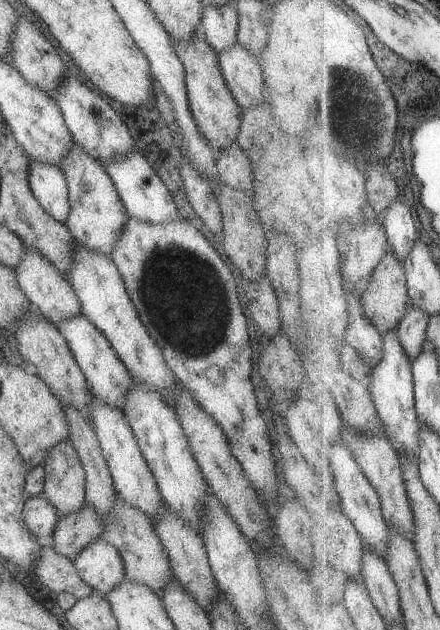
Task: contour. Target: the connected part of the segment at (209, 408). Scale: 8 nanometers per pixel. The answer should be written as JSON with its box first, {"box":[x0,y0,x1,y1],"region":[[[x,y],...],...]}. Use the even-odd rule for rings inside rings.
{"box":[110,217,275,501],"region":[[[129,217],[120,229],[116,238],[115,245],[110,253],[110,260],[115,264],[119,275],[121,276],[125,291],[127,292],[130,302],[137,312],[139,321],[143,324],[147,335],[155,342],[155,345],[161,352],[163,361],[174,375],[175,380],[179,382],[183,389],[186,389],[191,397],[201,406],[204,412],[207,412],[211,419],[221,428],[223,435],[227,438],[231,455],[239,462],[241,471],[246,474],[250,484],[254,487],[259,500],[269,499],[273,501],[275,496],[275,472],[273,472],[273,456],[271,456],[271,446],[267,436],[267,428],[263,418],[259,416],[259,408],[255,401],[255,394],[249,376],[251,368],[252,354],[249,348],[249,334],[243,317],[241,304],[237,300],[237,290],[235,290],[235,280],[231,276],[231,270],[225,266],[225,262],[219,258],[217,252],[211,247],[211,244],[193,227],[181,218],[171,220],[169,223],[151,223],[139,221],[137,218]]]}

